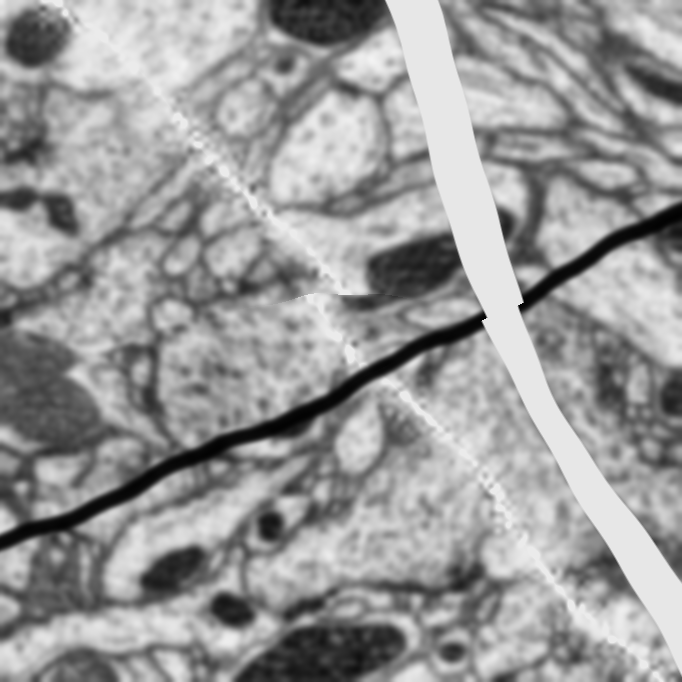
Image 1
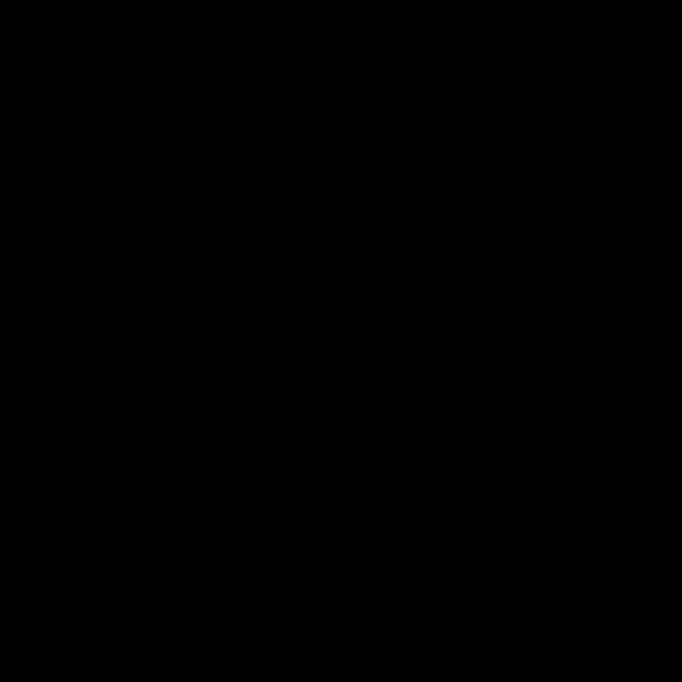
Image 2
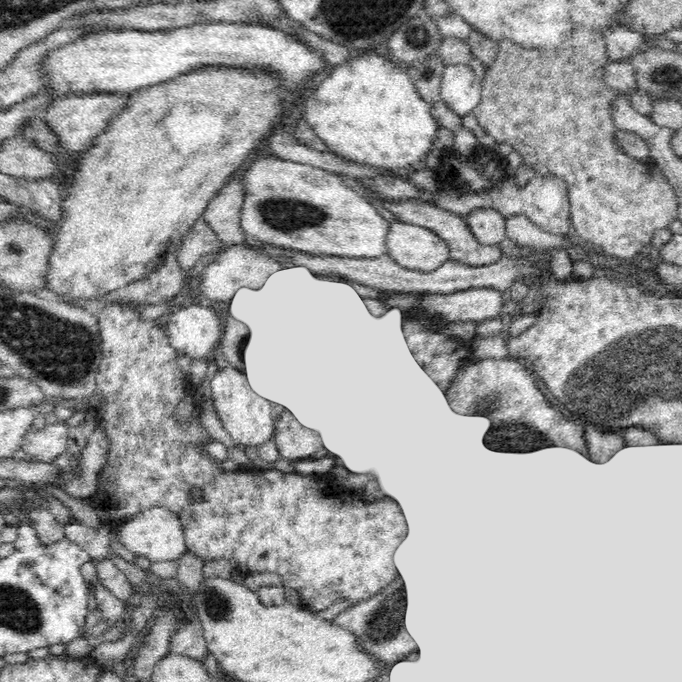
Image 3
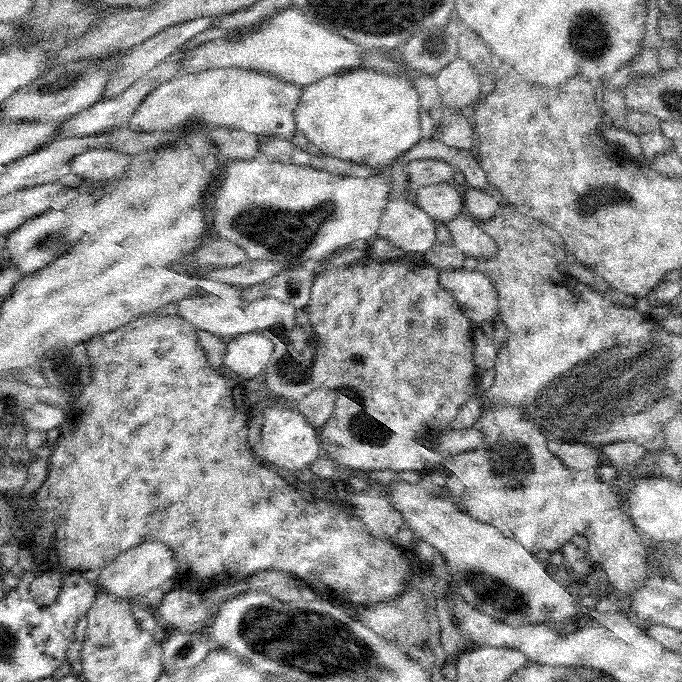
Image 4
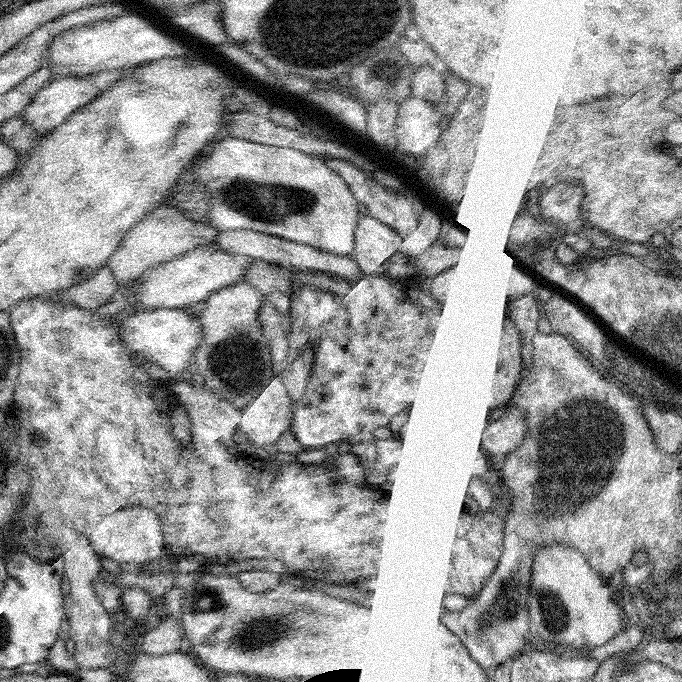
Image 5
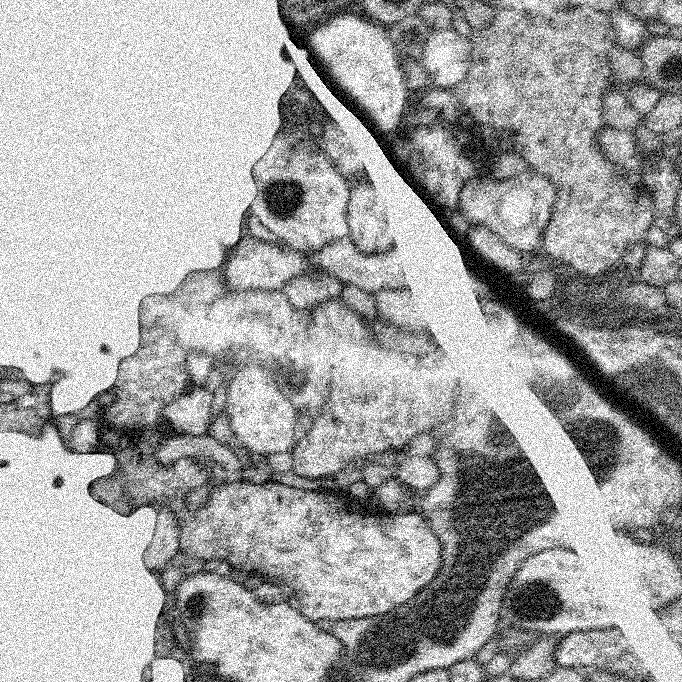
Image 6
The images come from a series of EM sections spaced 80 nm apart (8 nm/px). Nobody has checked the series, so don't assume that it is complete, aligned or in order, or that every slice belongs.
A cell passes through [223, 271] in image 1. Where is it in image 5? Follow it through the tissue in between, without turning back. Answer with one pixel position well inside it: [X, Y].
[379, 252]

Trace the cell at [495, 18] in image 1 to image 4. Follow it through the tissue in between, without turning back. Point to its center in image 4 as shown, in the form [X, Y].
[139, 63]

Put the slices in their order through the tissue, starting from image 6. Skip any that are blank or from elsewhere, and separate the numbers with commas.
6, 3, 5, 4, 1

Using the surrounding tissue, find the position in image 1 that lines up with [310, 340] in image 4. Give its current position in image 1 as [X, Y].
[342, 372]

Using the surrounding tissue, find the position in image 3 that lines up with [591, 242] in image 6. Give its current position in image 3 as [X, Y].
[613, 220]

